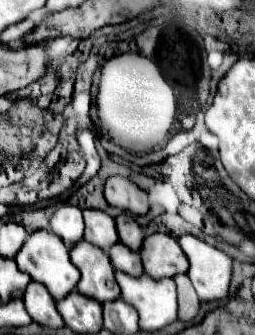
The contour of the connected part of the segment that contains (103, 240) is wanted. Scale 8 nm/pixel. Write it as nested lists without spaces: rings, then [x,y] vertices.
[[[85,209],[83,217],[85,217],[85,239],[89,243],[107,251],[111,245],[119,241],[115,221],[111,215],[95,209]]]

